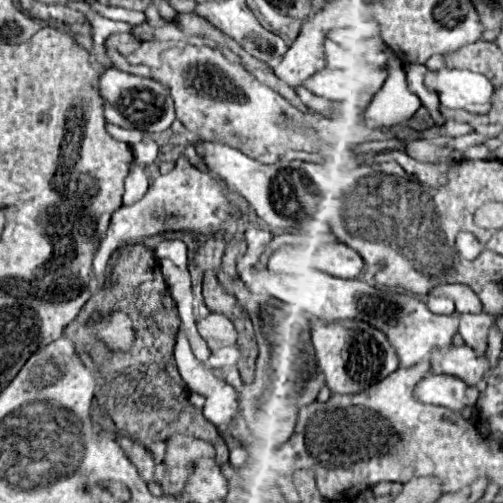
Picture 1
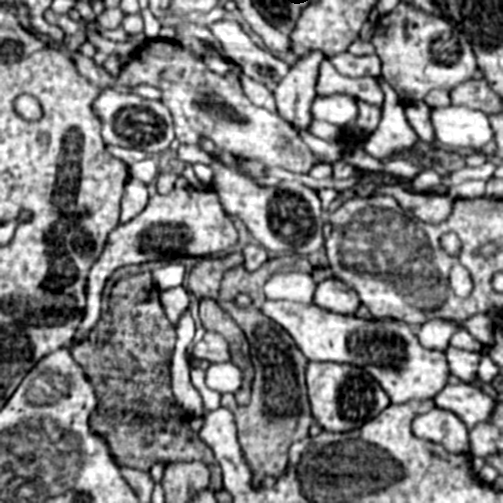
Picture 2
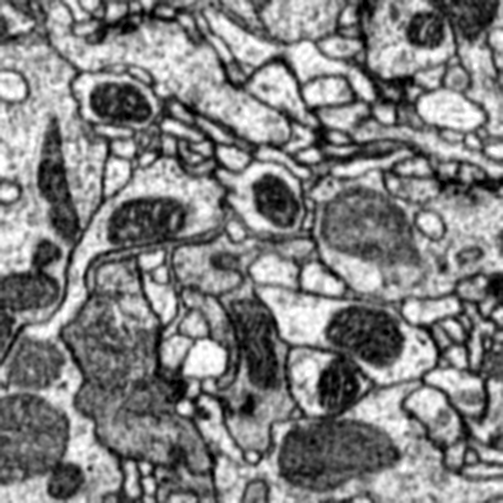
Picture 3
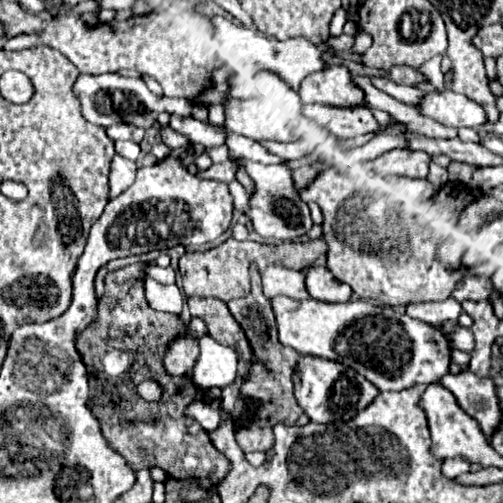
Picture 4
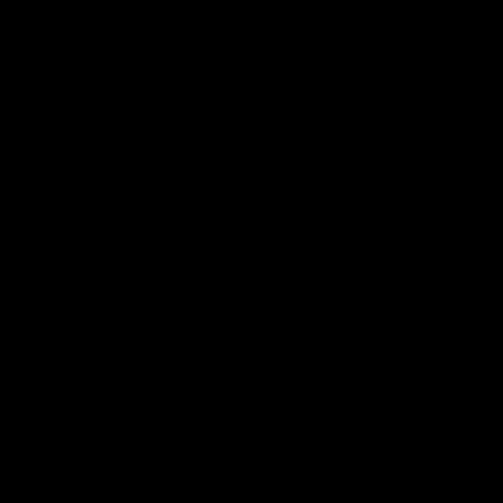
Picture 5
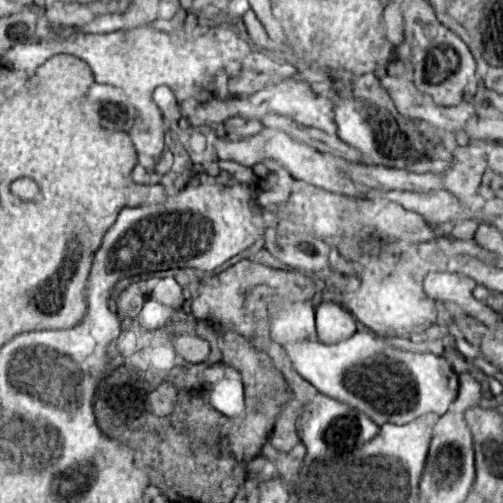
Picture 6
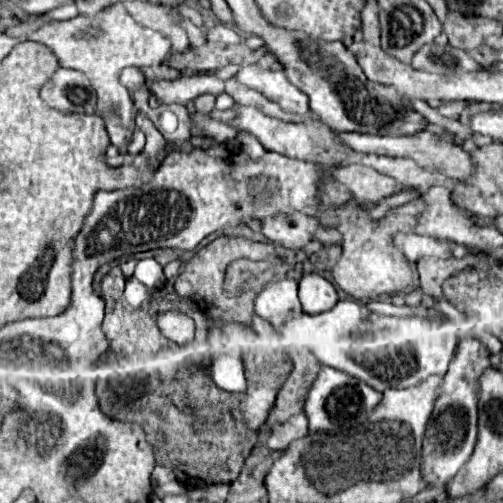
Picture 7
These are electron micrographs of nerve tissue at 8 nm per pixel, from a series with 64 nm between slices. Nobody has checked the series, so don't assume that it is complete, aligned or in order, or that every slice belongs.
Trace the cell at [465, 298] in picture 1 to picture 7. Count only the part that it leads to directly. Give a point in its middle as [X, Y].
[450, 436]

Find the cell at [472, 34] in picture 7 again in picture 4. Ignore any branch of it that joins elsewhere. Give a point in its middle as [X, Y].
[493, 40]

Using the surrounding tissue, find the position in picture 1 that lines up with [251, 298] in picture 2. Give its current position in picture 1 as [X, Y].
[254, 275]

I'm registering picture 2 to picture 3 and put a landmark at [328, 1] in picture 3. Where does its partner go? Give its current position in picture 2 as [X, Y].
[344, 20]

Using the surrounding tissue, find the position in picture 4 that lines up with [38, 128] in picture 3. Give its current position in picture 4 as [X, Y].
[43, 132]

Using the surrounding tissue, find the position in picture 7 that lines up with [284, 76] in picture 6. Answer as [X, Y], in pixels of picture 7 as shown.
[251, 49]

